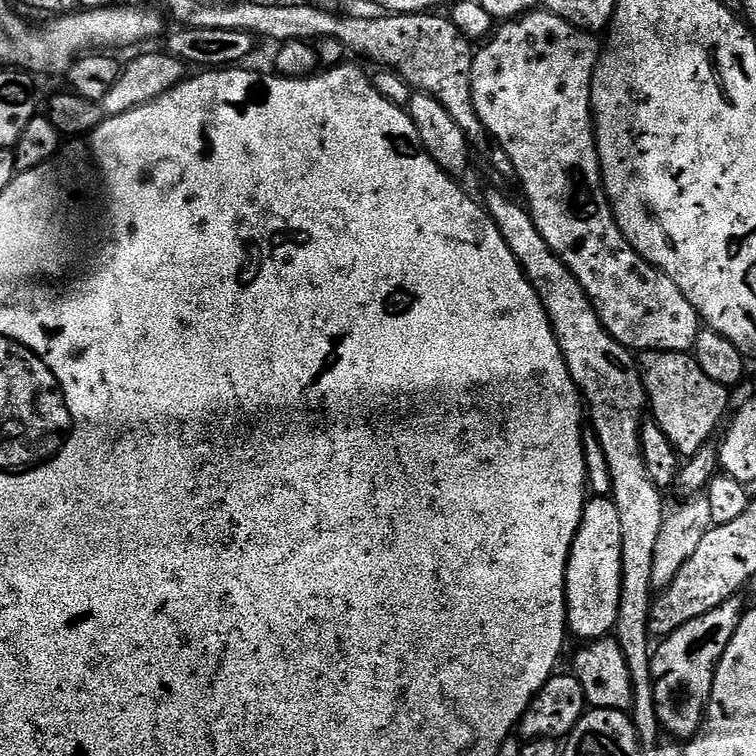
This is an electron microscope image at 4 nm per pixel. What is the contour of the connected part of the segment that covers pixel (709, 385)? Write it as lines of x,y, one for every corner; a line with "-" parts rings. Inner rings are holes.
645,352
638,363
651,419
681,457
693,456
707,440
713,439
712,431
728,408
729,389
706,378
698,362
686,352

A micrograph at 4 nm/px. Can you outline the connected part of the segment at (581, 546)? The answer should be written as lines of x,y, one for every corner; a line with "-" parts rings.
591,497
584,506
578,534
571,544
565,580
565,619
567,629
591,642
607,637
616,626
621,602
622,522
611,497

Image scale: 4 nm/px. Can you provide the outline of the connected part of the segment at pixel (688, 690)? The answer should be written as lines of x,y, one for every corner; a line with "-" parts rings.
740,598
722,602
714,610
686,622
669,636
663,637
652,652
652,679
654,681
654,698
663,731
672,736
691,738
700,730
708,711
712,683
718,662
738,630
740,617
746,611
746,604

